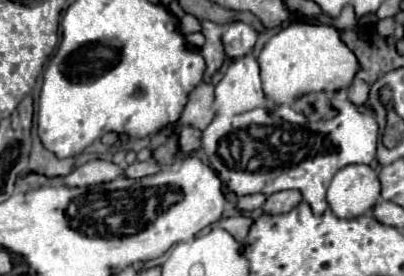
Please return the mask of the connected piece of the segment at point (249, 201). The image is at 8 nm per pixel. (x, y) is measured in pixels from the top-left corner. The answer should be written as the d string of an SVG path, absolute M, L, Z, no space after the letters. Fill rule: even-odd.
M251 194L251 196L241 196L237 200L237 210L241 212L255 212L263 206L265 202L265 196L263 194Z

